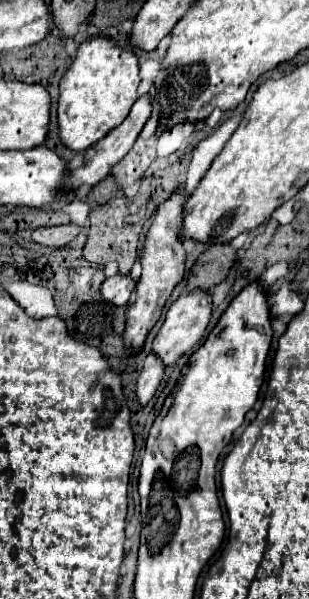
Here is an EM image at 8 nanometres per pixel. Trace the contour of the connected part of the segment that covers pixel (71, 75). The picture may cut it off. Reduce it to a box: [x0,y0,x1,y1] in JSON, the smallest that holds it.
[57,37,139,151]

